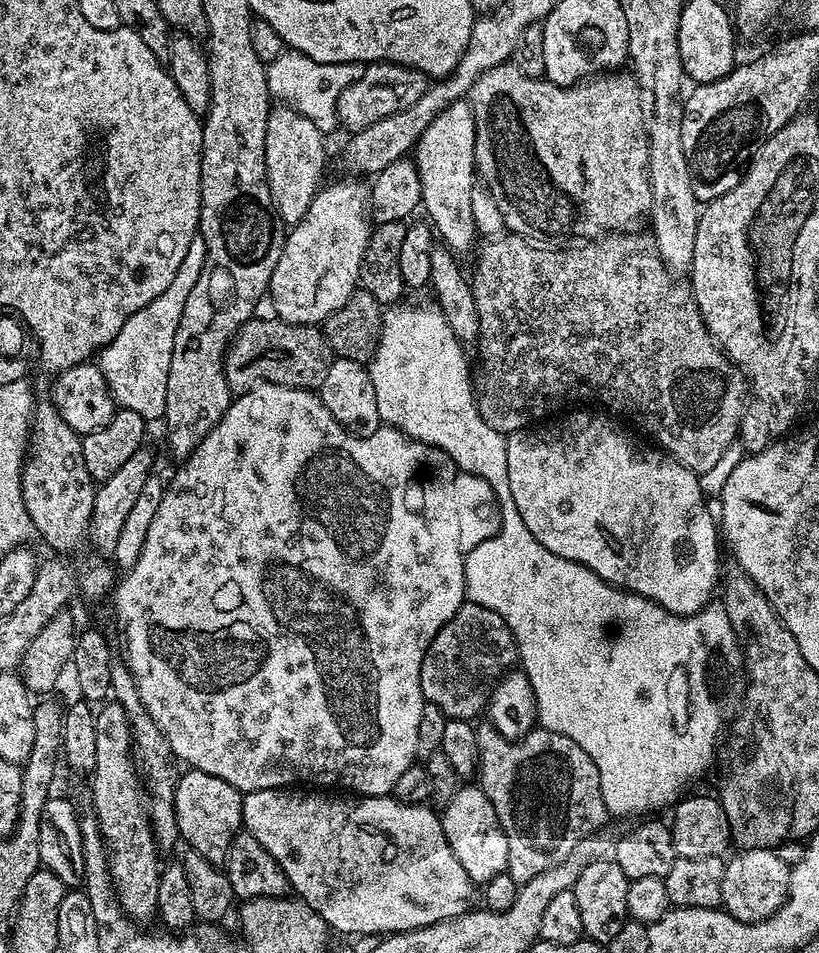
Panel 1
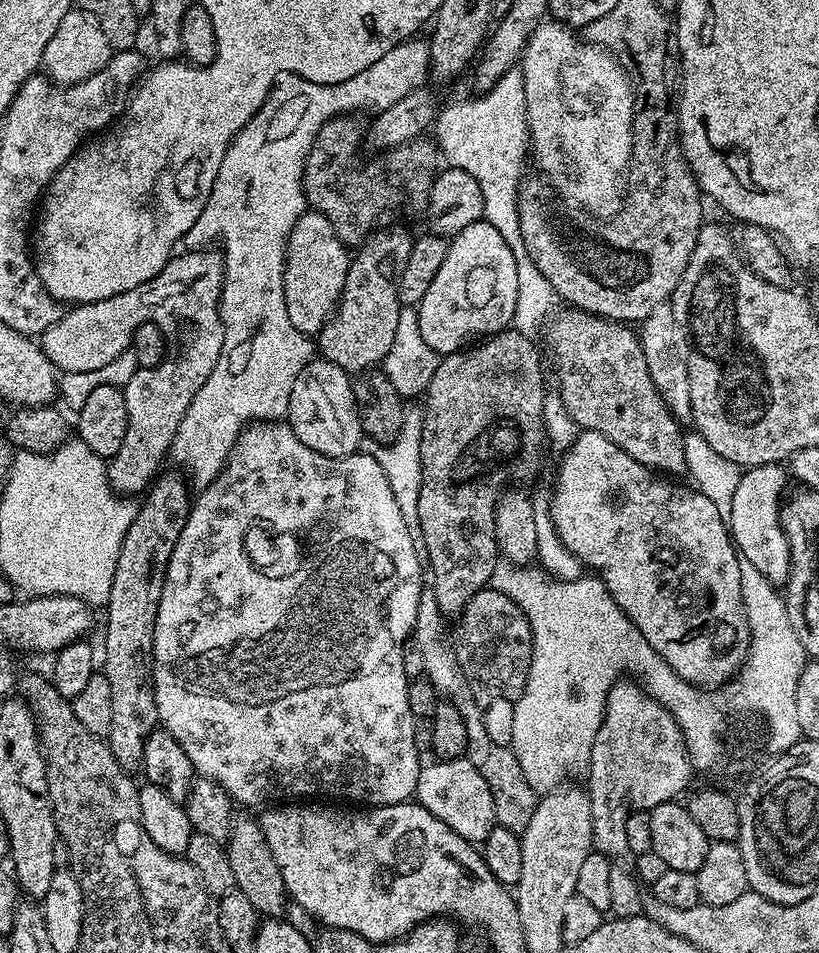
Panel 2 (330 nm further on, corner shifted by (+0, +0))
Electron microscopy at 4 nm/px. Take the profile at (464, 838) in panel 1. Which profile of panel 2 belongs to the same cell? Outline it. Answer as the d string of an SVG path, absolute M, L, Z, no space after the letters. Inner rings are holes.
M467 758L458 760L436 760L432 764L425 763L418 774L415 803L430 810L434 818L446 822L454 834L467 840L473 846L483 845L484 839L492 828L497 827L494 814L494 798L490 794L490 786L478 770Z

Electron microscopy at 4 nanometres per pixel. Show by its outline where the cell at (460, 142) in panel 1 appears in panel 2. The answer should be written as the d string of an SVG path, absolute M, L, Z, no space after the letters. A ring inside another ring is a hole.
M486 219L466 226L457 236L451 237L446 262L442 262L434 282L430 282L430 290L426 290L426 298L418 306L418 326L421 327L422 338L427 346L439 354L461 351L473 342L483 341L489 336L505 331L514 318L514 306L518 302L518 266L514 266L514 254L510 254L510 246L490 226Z

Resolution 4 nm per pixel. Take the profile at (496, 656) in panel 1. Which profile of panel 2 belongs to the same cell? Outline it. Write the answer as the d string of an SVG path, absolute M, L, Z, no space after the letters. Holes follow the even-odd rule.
M491 586L478 590L478 594L474 594L474 598L470 598L470 602L466 602L466 606L460 611L458 617L456 632L454 628L454 647L456 657L462 666L462 670L466 674L466 682L470 694L474 698L474 702L478 702L480 707L488 710L491 709L491 704L496 704L499 700L508 700L514 702L522 694L522 690L526 690L526 678L530 674L530 662L532 661L532 631L530 630L530 622L526 622L526 614L522 614L522 610L518 610L518 606L510 598L506 598L506 594L502 594L498 589Z

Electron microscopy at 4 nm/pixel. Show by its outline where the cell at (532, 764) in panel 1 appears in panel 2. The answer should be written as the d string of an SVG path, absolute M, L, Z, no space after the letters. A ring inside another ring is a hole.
M421 591L418 618L416 625L412 628L411 639L414 641L414 647L422 654L424 676L434 686L437 697L443 698L447 703L456 707L458 714L462 714L462 722L466 722L466 738L468 739L466 758L474 766L474 770L478 770L478 774L482 774L482 778L486 778L486 782L490 786L490 794L494 798L497 825L511 832L522 834L536 809L538 793L531 788L526 782L526 778L520 773L518 758L513 754L511 747L507 743L499 744L488 733L488 728L484 725L485 709L481 708L478 702L474 702L474 698L470 694L466 674L456 657L449 629L447 632L444 624L446 624L446 617L440 612L435 592Z

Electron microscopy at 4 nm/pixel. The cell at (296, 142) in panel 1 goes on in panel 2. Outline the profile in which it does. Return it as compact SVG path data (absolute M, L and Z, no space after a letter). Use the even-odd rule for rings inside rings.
M305 210L294 224L294 230L290 230L284 259L286 314L290 314L292 325L309 338L324 329L325 322L332 319L340 303L350 263L348 252L338 234L334 234L334 226L330 226L321 212Z

